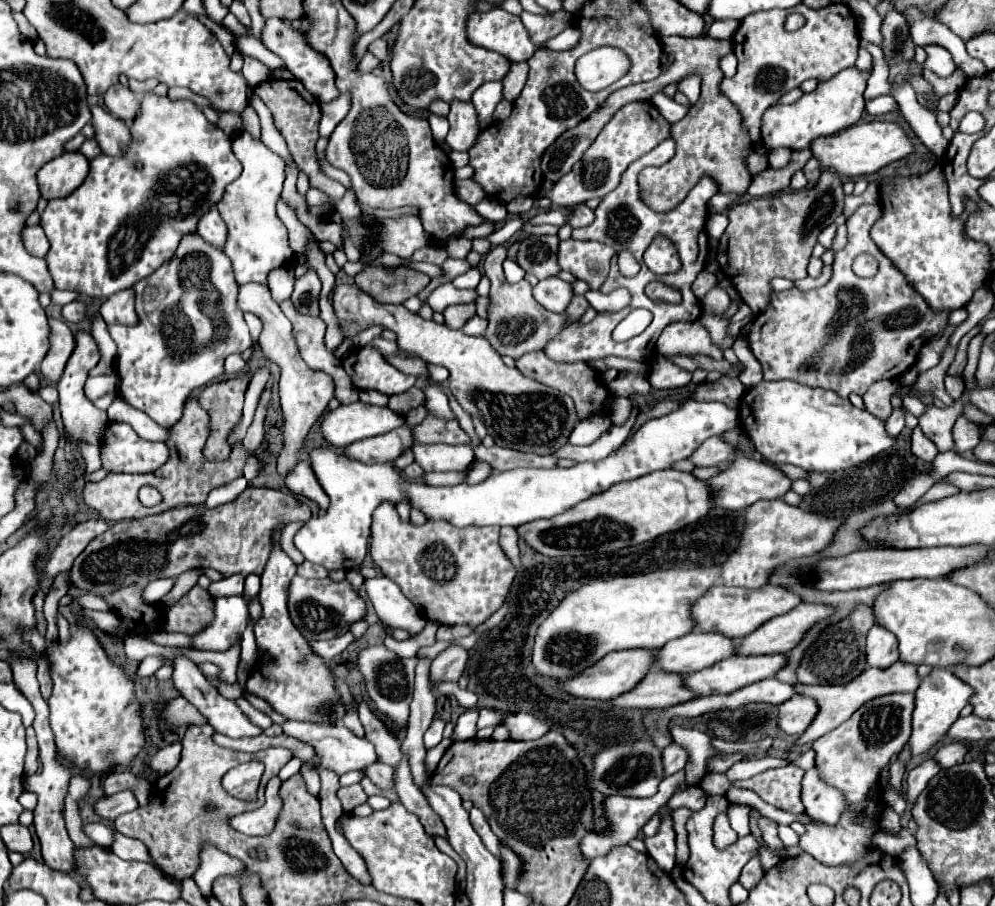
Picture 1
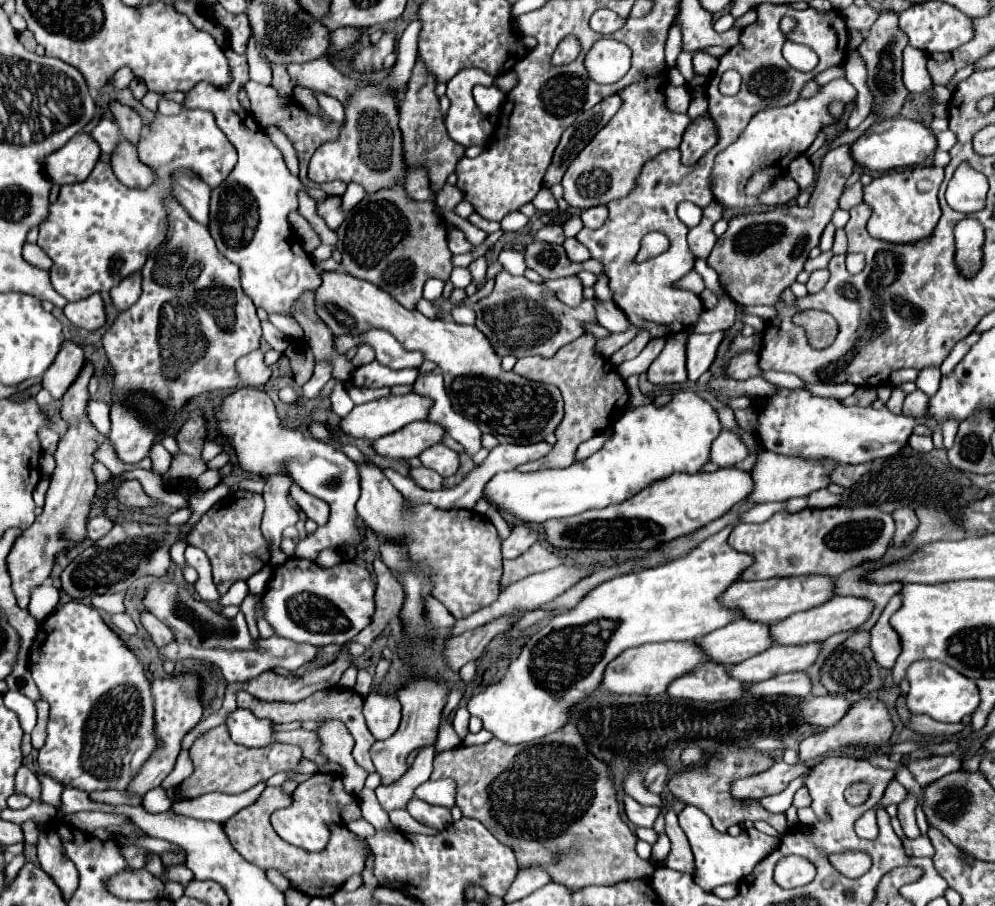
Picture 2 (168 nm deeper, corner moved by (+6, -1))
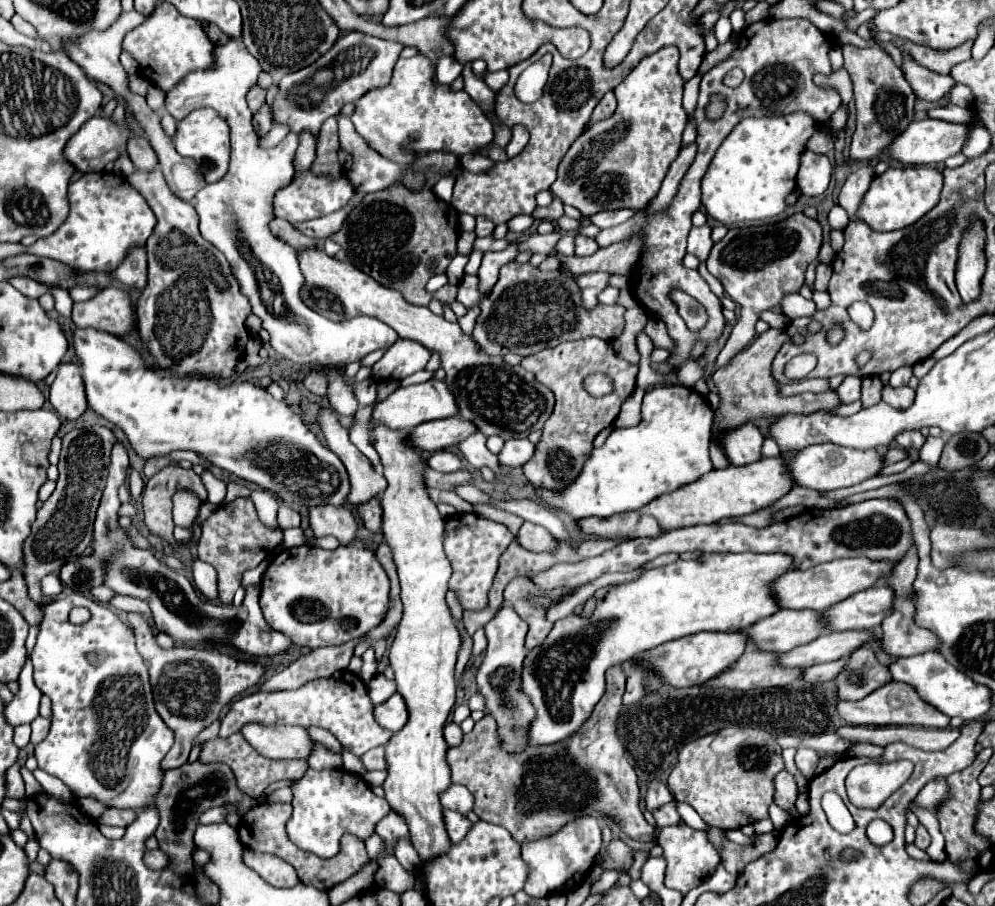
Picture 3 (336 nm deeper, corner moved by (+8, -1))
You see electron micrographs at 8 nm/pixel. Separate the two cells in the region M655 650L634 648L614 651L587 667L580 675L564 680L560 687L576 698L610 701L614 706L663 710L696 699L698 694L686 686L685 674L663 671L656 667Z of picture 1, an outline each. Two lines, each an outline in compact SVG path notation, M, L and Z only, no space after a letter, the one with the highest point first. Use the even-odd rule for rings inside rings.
M634 648L621 651L614 651L599 659L594 666L587 667L580 675L572 679L564 680L560 687L567 694L576 698L596 699L610 701L625 695L628 691L633 691L642 682L648 672L656 667L655 650Z
M655 667L645 679L625 695L610 700L614 706L625 708L647 708L663 710L679 703L696 699L698 694L686 686L685 674L663 671Z

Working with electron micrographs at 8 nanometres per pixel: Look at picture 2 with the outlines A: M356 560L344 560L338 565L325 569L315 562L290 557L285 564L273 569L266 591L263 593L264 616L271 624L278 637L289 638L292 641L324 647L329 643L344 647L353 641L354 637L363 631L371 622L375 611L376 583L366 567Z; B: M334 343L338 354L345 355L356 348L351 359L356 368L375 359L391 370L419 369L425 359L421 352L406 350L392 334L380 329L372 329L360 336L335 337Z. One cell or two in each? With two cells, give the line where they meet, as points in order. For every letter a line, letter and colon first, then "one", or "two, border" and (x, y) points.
A: one
B: two, border (356, 349), (361, 344), (368, 344), (374, 351), (375, 358)

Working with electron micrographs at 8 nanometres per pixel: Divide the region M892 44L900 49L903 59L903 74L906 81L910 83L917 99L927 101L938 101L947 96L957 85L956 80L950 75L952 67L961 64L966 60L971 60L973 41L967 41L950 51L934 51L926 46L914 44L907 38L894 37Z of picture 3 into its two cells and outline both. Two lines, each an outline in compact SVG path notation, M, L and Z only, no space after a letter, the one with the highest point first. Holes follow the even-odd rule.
M894 37L892 44L900 49L901 54L908 56L922 68L937 74L950 75L952 67L956 64L971 60L973 41L964 42L950 51L934 51L901 37Z
M908 56L903 57L903 74L917 99L938 101L957 85L952 75L943 75L922 68Z

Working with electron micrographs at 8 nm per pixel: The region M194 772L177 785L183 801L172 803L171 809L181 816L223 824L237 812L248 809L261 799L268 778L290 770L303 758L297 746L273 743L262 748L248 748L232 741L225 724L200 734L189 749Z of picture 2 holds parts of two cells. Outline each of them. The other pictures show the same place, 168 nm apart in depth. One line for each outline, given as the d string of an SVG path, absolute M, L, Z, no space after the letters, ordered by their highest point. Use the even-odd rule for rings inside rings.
M219 724L200 734L192 743L189 755L194 772L176 786L181 798L186 800L193 800L211 792L241 794L259 782L265 783L278 772L296 767L303 758L300 748L292 744L273 743L262 748L248 748L236 744L232 741L225 724Z
M259 782L241 794L206 793L198 798L193 798L193 800L175 801L172 803L171 809L181 816L217 822L221 825L237 812L248 809L261 799L265 789L267 789L267 785L264 782Z

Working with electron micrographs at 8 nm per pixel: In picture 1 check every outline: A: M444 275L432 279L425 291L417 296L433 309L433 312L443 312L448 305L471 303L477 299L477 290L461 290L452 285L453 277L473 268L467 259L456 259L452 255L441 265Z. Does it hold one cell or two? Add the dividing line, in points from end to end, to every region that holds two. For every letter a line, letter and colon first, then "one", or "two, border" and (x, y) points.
A: two, border (450, 282), (439, 284), (425, 298), (425, 301)

